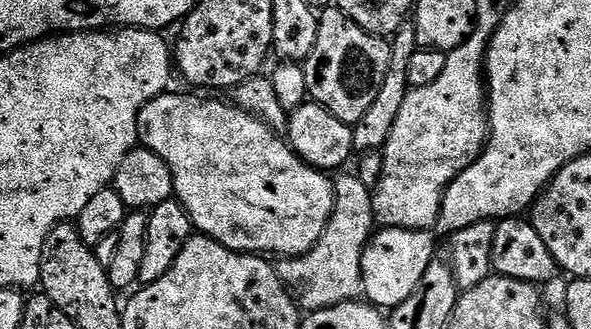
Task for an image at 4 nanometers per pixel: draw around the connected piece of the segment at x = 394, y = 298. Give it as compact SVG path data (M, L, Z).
M379 227L364 246L362 255L362 290L365 299L379 310L393 310L400 302L412 298L412 290L420 286L424 270L436 259L433 231L413 232L407 228Z

